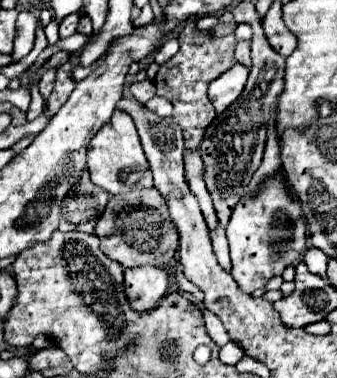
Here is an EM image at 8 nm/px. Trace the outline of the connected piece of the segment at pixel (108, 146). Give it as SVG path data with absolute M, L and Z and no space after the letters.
M115 110L111 120L93 136L87 150L87 166L89 166L91 180L113 196L129 194L133 190L143 190L153 186L151 170L137 136L137 128L131 116L123 110Z

